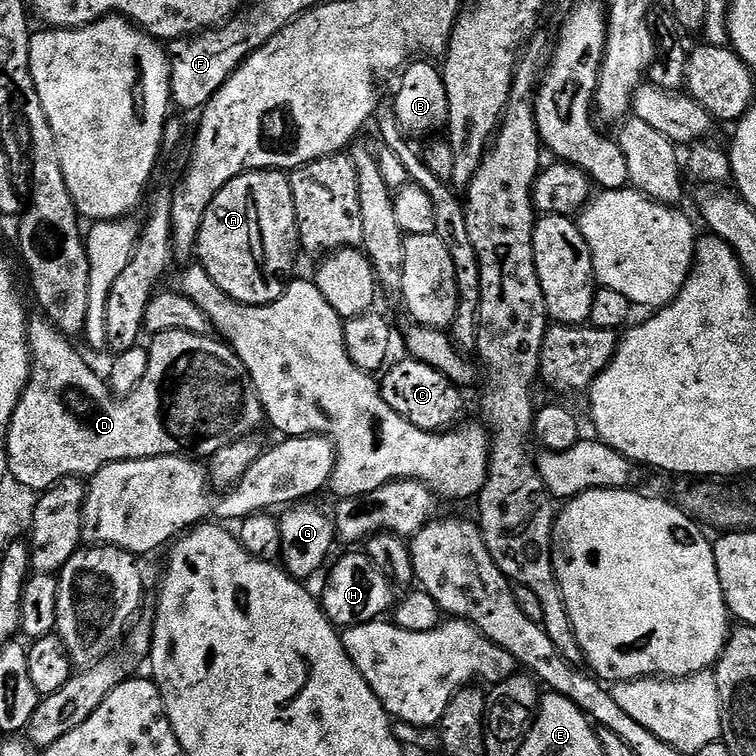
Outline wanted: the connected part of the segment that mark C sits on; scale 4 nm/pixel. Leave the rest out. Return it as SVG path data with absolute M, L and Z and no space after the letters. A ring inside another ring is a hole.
M403 359L397 364L389 363L379 377L380 394L386 406L390 406L394 414L406 418L406 422L418 426L418 430L443 432L451 429L464 412L464 396L460 393L463 391L450 378L434 370L434 366L426 366L421 360Z

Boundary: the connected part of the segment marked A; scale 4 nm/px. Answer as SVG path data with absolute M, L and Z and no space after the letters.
M275 170L243 172L238 178L226 182L210 202L196 239L195 255L206 274L214 278L218 290L225 292L231 300L243 304L272 304L282 295L286 285L272 280L272 288L268 288L268 284L264 284L264 272L260 272L260 264L256 264L260 256L252 256L256 248L252 248L248 240L260 240L260 236L256 236L256 220L260 220L256 208L260 208L260 204L256 204L252 196L276 196L276 240L299 241L288 176Z

